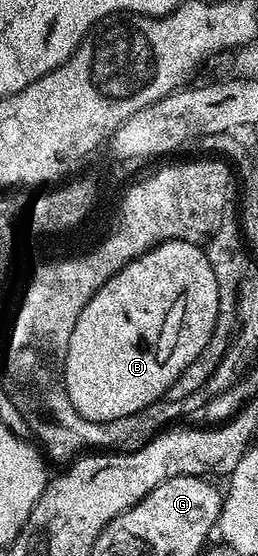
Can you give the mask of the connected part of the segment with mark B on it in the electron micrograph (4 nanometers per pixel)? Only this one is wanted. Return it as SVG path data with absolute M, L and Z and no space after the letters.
M186 240L160 241L126 266L122 266L122 270L118 270L118 274L114 274L108 279L96 291L94 298L90 298L90 302L86 302L86 306L82 306L82 314L78 314L78 322L74 322L74 334L70 334L70 346L66 350L66 358L62 363L64 390L68 393L72 409L78 414L82 414L82 418L105 424L111 420L126 418L130 414L143 412L144 408L150 406L154 401L165 399L170 386L174 386L176 379L191 369L192 363L198 358L198 354L202 354L202 350L206 350L206 342L210 342L217 322L218 278L214 278L214 270L208 261L207 251L199 243Z

